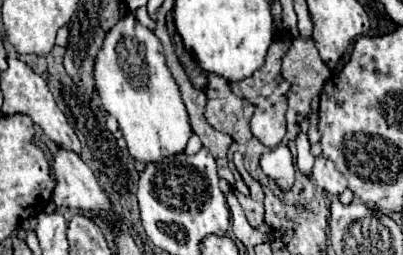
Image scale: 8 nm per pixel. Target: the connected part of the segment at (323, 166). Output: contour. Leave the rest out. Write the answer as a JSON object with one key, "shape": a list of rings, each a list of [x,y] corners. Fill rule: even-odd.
{"shape":[[[324,156],[316,158],[314,170],[312,170],[312,182],[318,188],[324,188],[328,194],[342,194],[346,190],[346,178],[336,170],[334,162],[326,160]]]}

